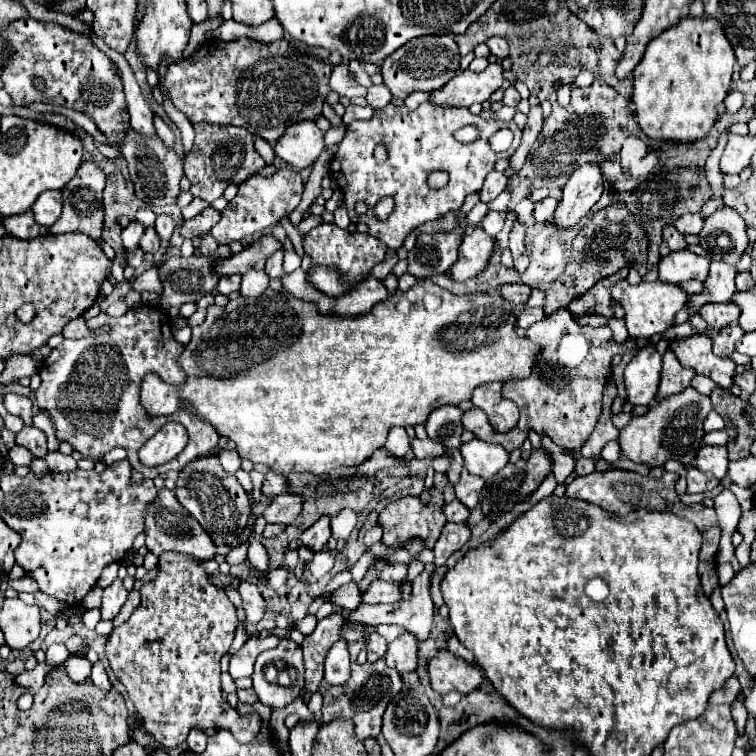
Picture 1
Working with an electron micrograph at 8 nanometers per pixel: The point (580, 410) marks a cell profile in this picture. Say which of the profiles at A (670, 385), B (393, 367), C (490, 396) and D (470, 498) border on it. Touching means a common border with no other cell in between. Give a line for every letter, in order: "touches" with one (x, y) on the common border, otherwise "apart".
A: apart
B: touches (533, 363)
C: touches (517, 408)
D: apart

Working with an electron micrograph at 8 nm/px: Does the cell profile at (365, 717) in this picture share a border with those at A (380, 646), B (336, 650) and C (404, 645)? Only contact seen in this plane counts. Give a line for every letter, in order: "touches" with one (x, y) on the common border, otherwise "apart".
A: touches (375, 661)
B: touches (344, 682)
C: touches (391, 667)

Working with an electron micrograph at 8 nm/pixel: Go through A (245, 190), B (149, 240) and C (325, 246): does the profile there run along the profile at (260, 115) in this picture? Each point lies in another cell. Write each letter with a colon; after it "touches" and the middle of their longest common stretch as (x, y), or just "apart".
A: apart
B: apart
C: apart

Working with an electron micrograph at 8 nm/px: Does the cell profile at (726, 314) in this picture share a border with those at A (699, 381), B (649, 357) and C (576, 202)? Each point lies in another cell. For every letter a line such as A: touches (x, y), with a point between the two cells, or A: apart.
A: apart
B: apart
C: apart

